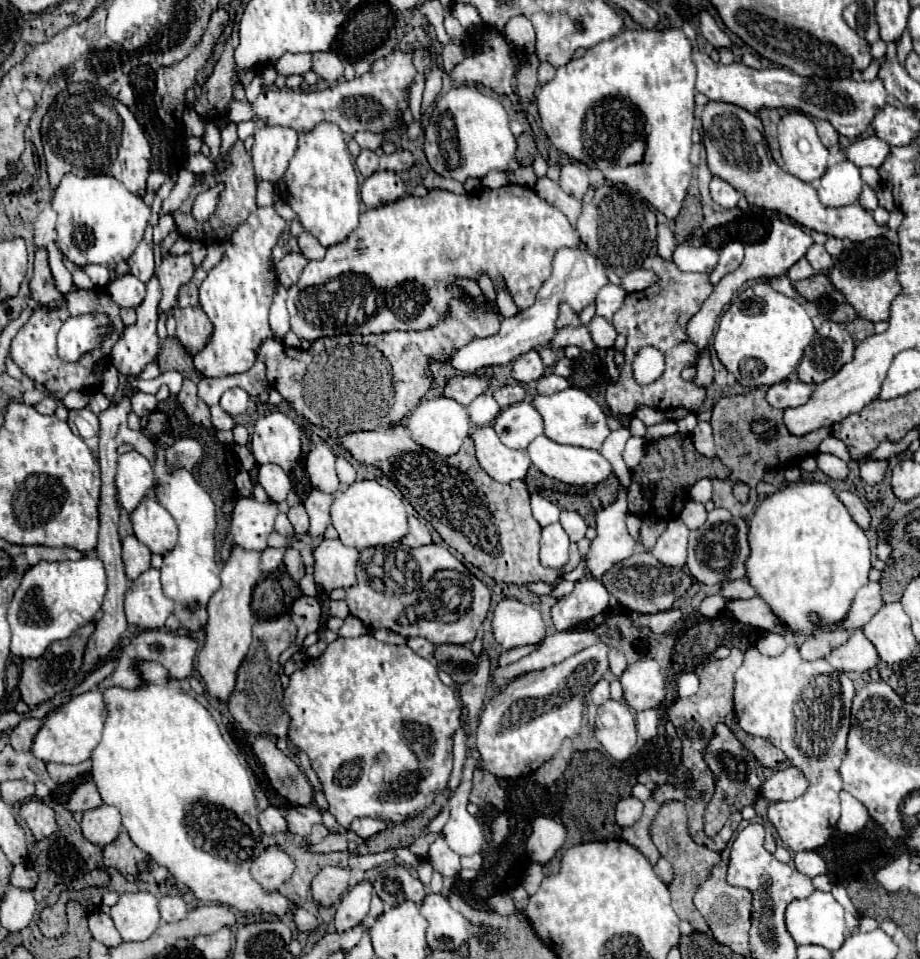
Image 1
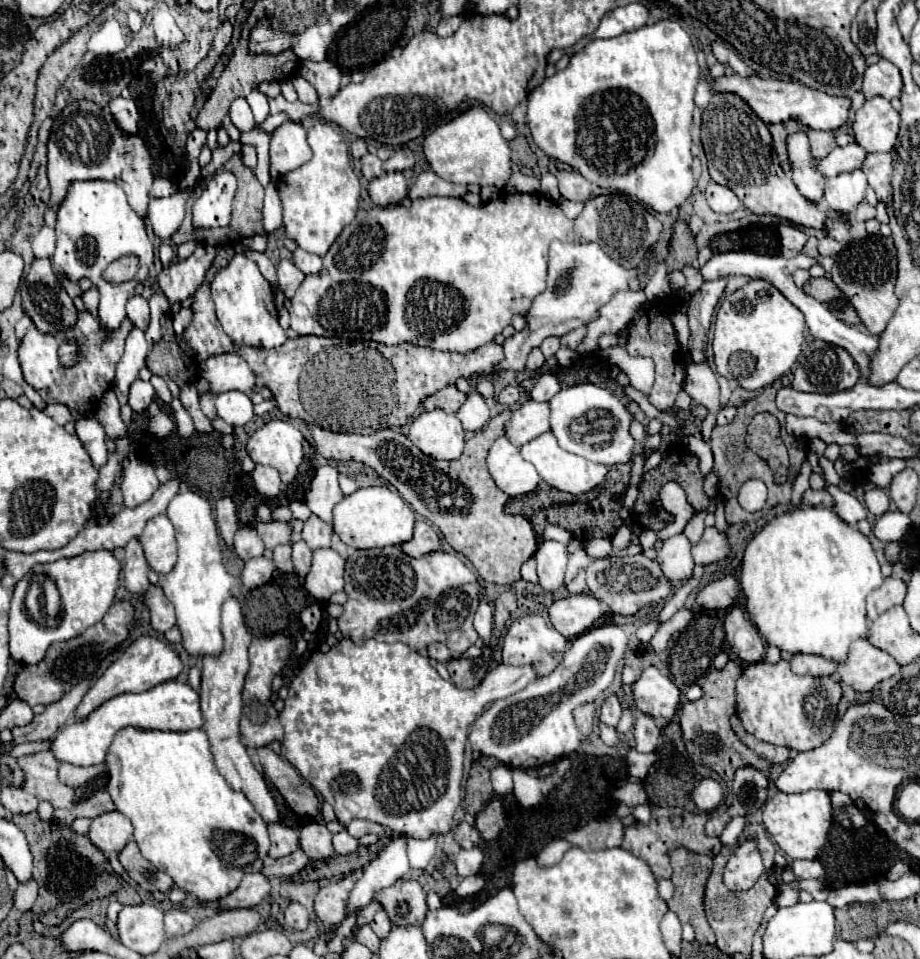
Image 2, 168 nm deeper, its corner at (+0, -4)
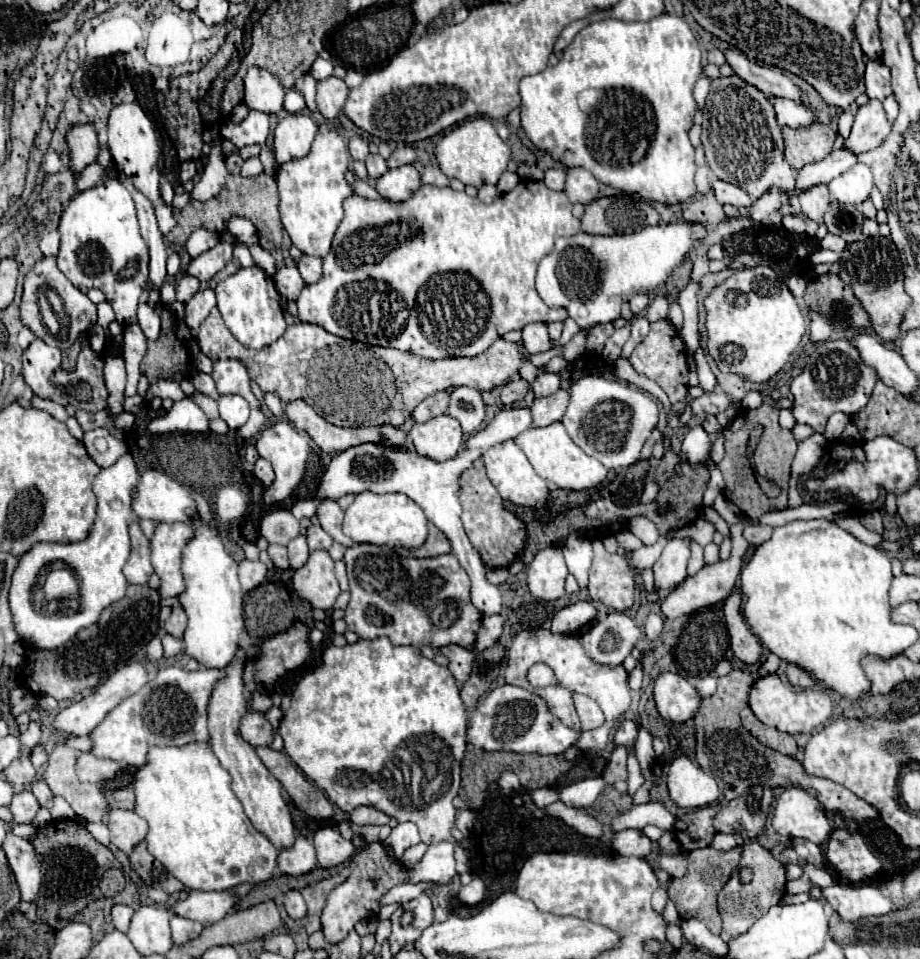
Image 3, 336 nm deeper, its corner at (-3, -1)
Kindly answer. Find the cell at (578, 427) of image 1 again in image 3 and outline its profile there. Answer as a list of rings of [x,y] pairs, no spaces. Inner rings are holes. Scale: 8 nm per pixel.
[[[586,375],[570,389],[570,403],[562,423],[570,439],[590,457],[598,459],[606,469],[626,469],[640,459],[640,451],[658,423],[656,399],[644,395],[618,381],[608,381],[600,375]]]

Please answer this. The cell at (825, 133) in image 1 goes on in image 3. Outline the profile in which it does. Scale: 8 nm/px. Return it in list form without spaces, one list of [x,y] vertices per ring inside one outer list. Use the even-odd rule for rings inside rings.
[[[818,121],[796,131],[784,127],[782,135],[786,141],[786,161],[796,171],[802,169],[806,163],[814,163],[826,157],[832,151],[836,139],[836,133],[828,125]]]

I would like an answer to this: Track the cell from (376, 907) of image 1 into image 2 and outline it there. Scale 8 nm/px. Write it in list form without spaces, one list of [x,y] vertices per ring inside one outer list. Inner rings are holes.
[[[379,910],[377,914],[375,914],[375,918],[373,918],[373,922],[371,922],[371,928],[373,928],[373,932],[383,940],[383,936],[387,936],[387,932],[391,930],[391,920],[387,918],[387,914],[383,912],[383,910]]]

